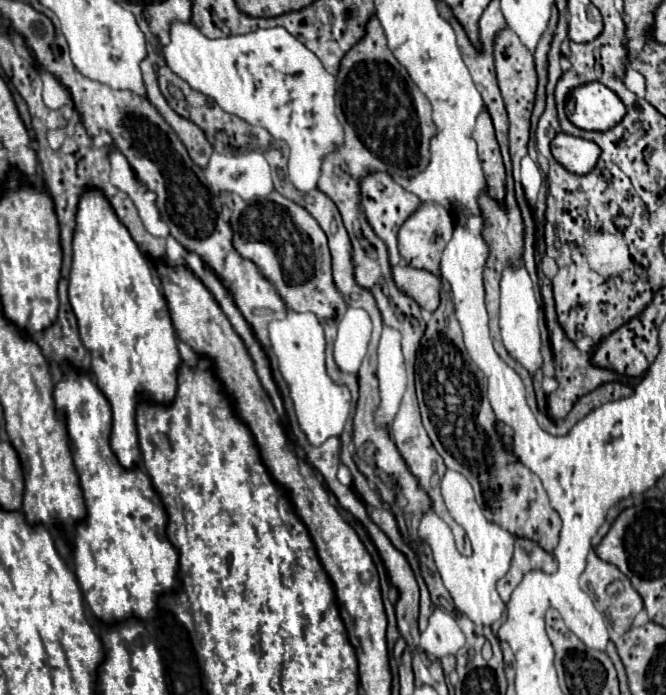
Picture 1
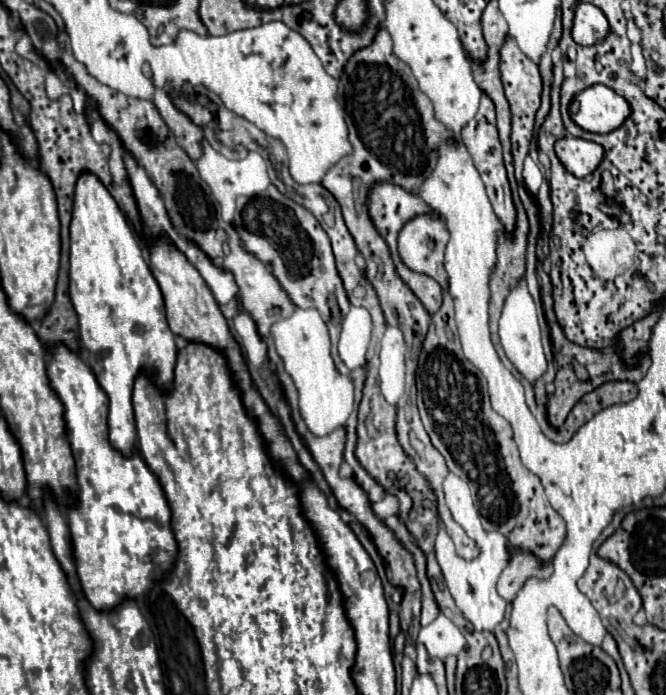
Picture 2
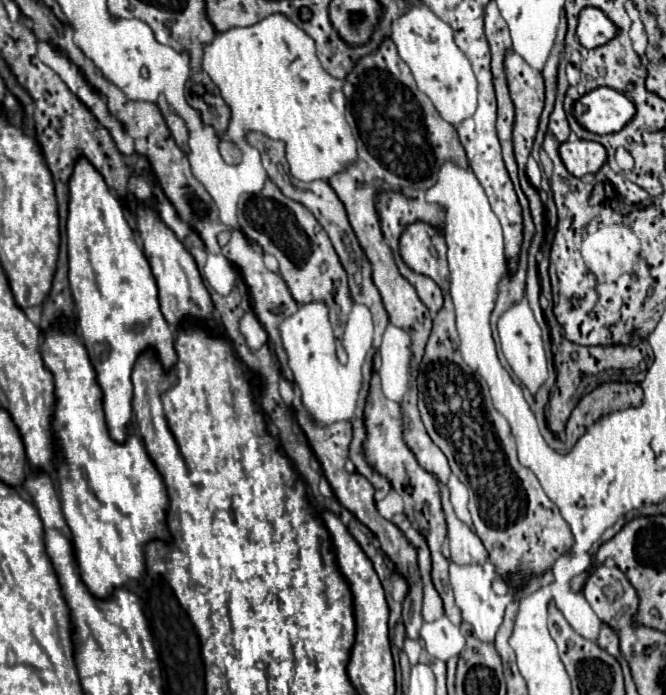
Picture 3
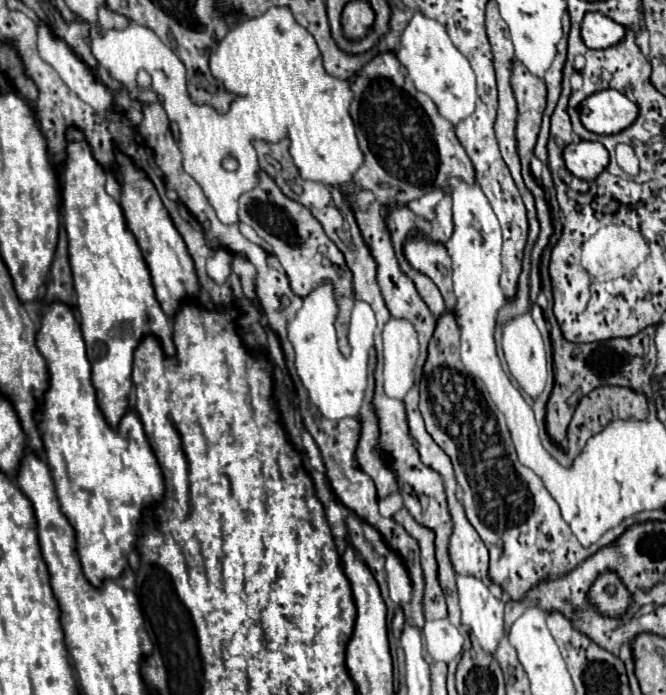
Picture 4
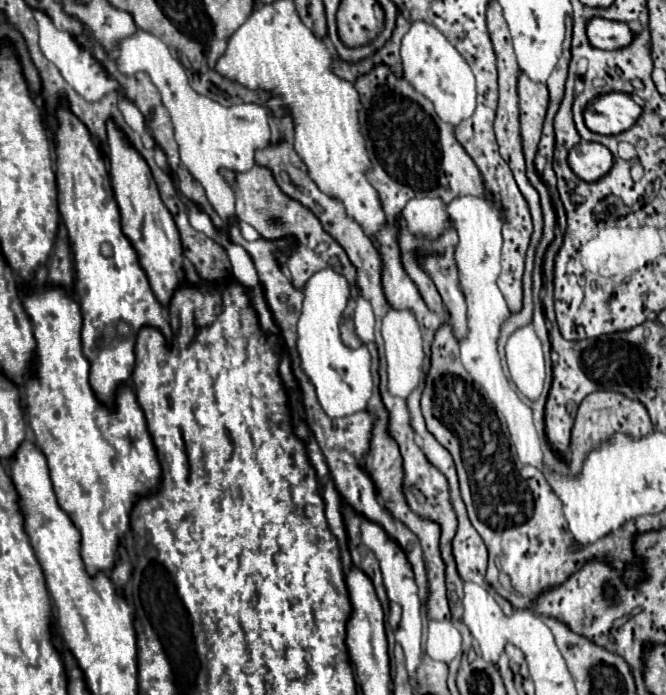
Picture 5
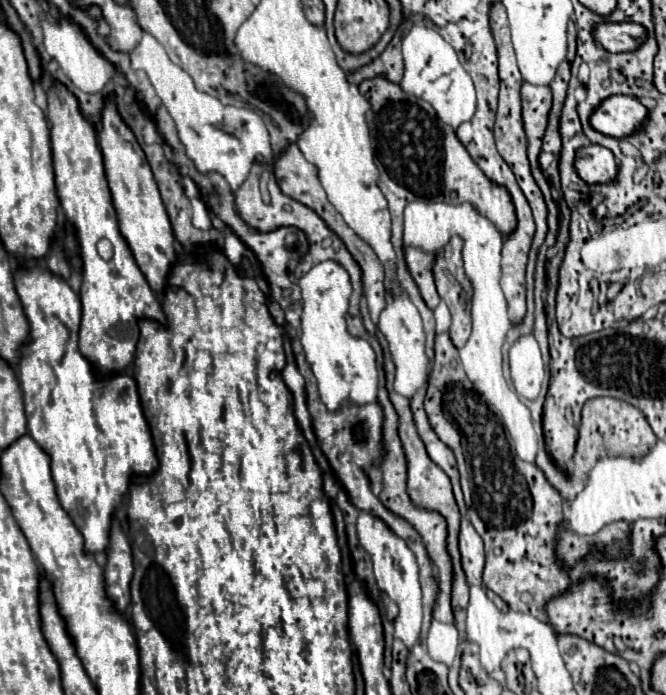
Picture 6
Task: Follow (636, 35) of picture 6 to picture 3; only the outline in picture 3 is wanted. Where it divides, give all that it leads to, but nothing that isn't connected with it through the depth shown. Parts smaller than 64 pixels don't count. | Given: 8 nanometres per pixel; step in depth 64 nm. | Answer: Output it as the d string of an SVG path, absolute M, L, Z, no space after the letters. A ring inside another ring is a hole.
M584 8L578 16L576 38L584 48L596 48L616 36L616 26L598 8Z

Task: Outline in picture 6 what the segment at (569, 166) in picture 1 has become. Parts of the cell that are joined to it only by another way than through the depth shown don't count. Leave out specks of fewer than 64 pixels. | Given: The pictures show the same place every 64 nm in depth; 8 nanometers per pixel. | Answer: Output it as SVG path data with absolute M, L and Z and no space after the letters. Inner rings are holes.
M598 144L584 146L574 160L574 168L578 176L588 184L612 182L618 170L614 154L608 148L598 146Z

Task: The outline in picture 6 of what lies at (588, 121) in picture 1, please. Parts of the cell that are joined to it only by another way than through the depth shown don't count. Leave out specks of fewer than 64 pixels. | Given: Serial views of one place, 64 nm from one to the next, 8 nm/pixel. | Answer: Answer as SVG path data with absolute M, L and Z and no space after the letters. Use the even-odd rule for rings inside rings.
M616 94L600 102L600 106L590 116L590 126L612 138L626 138L636 132L648 110L632 96Z

